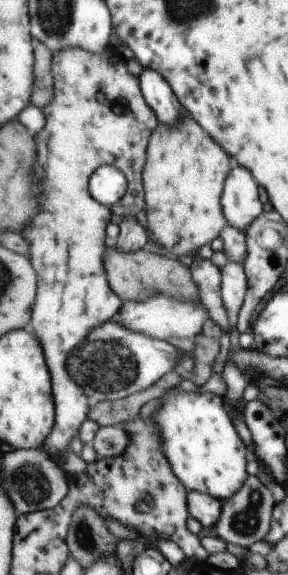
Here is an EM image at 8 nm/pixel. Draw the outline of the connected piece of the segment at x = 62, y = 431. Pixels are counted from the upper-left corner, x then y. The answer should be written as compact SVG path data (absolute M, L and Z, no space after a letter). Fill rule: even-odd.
M65 47L55 51L51 56L50 72L53 80L53 97L51 101L41 107L43 127L33 136L36 144L37 167L35 175L41 181L41 211L37 211L37 219L33 219L31 227L23 229L23 237L29 241L29 259L36 272L37 287L36 301L32 307L31 321L27 328L37 331L36 339L41 347L45 347L44 359L49 359L49 371L53 371L53 399L56 403L56 425L53 435L48 435L43 449L47 455L58 460L61 453L67 449L69 441L77 435L79 425L88 418L91 401L80 387L69 377L67 370L68 356L85 339L86 335L101 323L110 320L122 301L112 291L105 272L107 236L105 228L110 223L113 211L119 211L141 193L143 169L147 161L147 145L151 131L159 125L155 113L148 106L140 91L138 77L127 73L125 60L116 47L105 48L101 53L89 53L81 47ZM102 165L113 166L125 177L127 183L125 198L117 207L105 207L97 203L89 195L88 183L91 173Z

